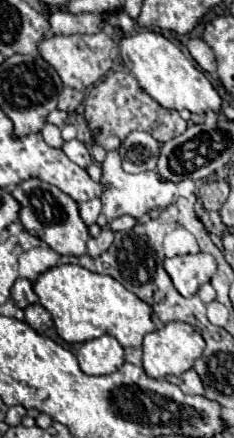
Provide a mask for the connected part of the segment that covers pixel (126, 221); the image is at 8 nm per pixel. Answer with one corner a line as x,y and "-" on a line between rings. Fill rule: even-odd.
123,215
123,217
115,219
115,221
111,221
111,223
109,223
109,227
111,227
113,231
129,231
129,229
133,229
133,225
135,225
135,223
137,223
137,219
135,219
135,217

